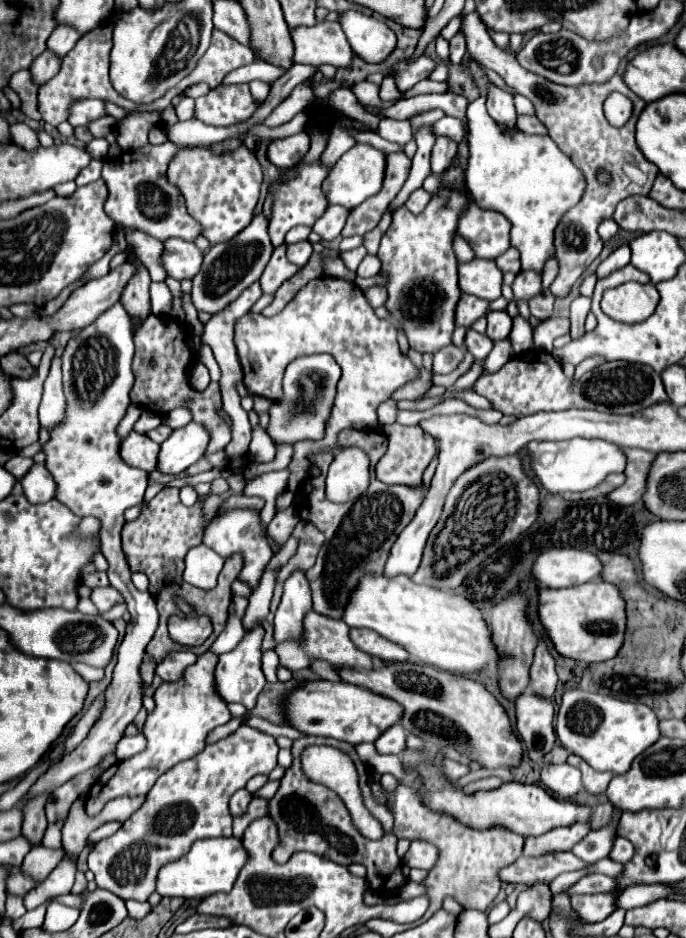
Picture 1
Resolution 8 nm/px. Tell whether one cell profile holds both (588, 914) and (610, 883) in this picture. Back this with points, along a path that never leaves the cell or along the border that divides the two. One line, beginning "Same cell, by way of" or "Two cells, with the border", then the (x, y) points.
Two cells, with the border (569, 896), (573, 896), (576, 894), (594, 895), (618, 892)

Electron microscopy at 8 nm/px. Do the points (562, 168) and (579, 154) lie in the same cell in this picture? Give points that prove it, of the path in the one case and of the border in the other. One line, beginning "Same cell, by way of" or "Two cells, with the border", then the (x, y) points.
Two cells, with the border (547, 135), (572, 160), (574, 166), (577, 166), (582, 171), (585, 178), (584, 195), (575, 208), (569, 209), (569, 212), (565, 213), (560, 223)

